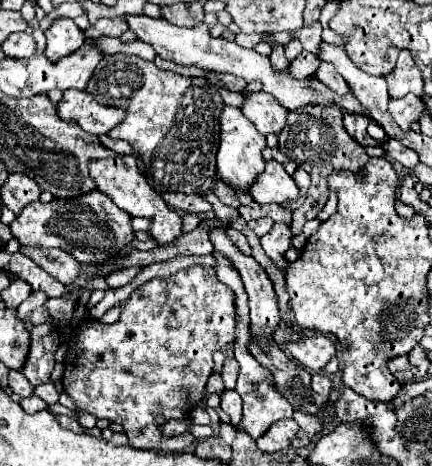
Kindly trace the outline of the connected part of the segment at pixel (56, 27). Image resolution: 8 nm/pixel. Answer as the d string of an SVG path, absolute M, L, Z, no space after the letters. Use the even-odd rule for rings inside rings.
M57 17L49 29L45 29L47 37L47 49L45 55L51 61L57 61L59 57L65 57L73 51L77 51L85 43L83 31L75 25L69 17Z

